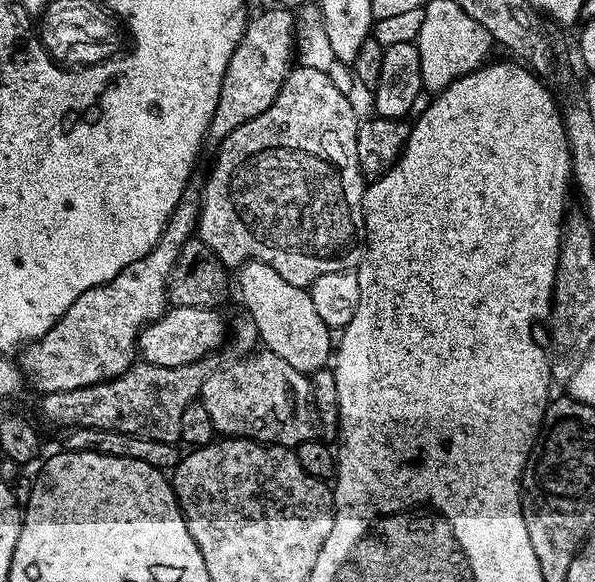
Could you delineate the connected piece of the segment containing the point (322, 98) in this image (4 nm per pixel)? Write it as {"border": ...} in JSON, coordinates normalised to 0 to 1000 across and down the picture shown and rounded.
{"border":[[[504,112],[494,113],[486,131],[476,139],[469,153],[469,167],[449,187],[449,194],[435,194],[435,201],[422,201],[395,229],[388,229],[363,254],[365,275],[358,280],[358,289],[351,294],[351,302],[345,308],[345,330],[336,330],[338,369],[331,376],[329,402],[348,423],[360,431],[375,448],[380,460],[398,462],[405,454],[424,445],[442,448],[469,469],[489,490],[503,490],[518,495],[536,476],[550,469],[570,469],[571,466],[593,466],[605,452],[610,436],[610,392],[613,387],[613,368],[607,363],[607,347],[613,337],[615,316],[610,313],[607,285],[600,275],[600,258],[597,256],[597,235],[600,234],[600,215],[603,199],[593,192],[595,172],[588,165],[570,160],[563,153],[550,122],[523,119]]]}

